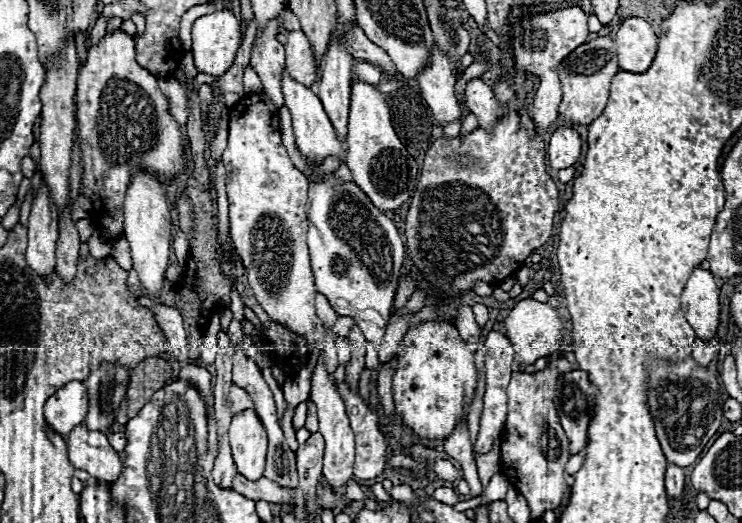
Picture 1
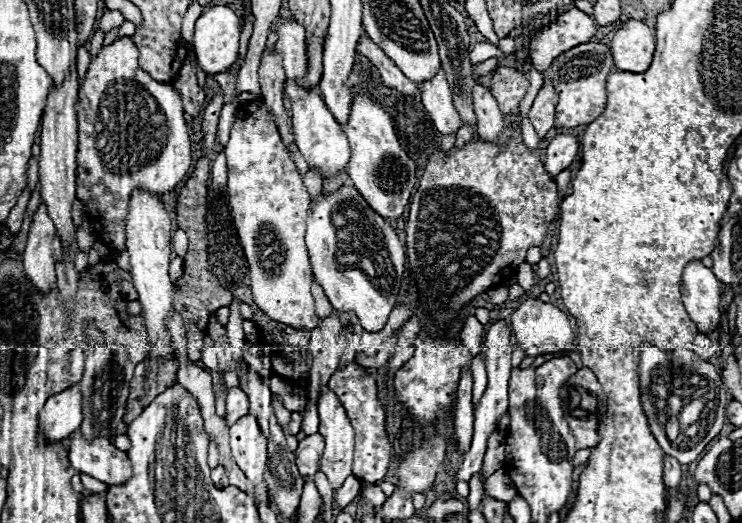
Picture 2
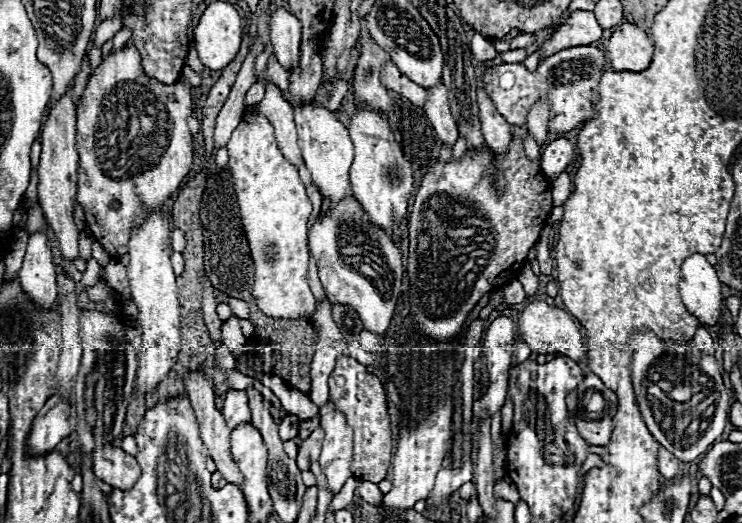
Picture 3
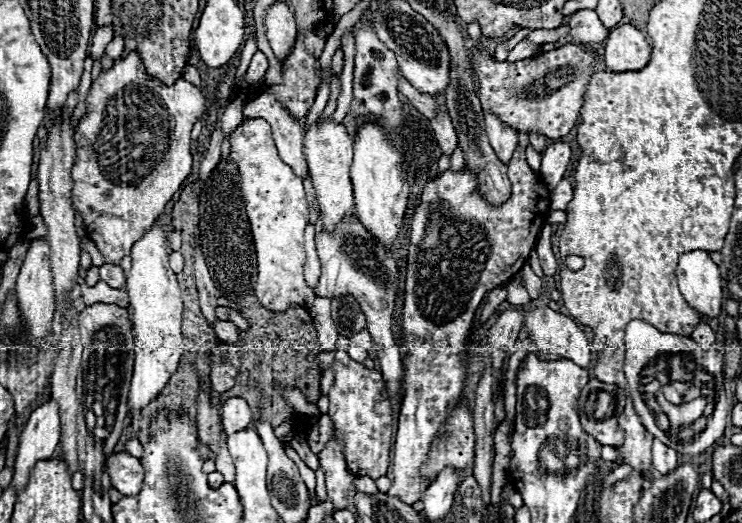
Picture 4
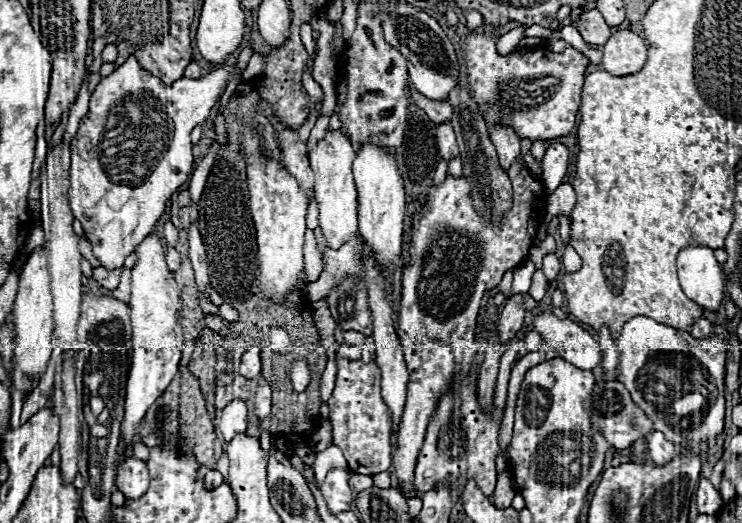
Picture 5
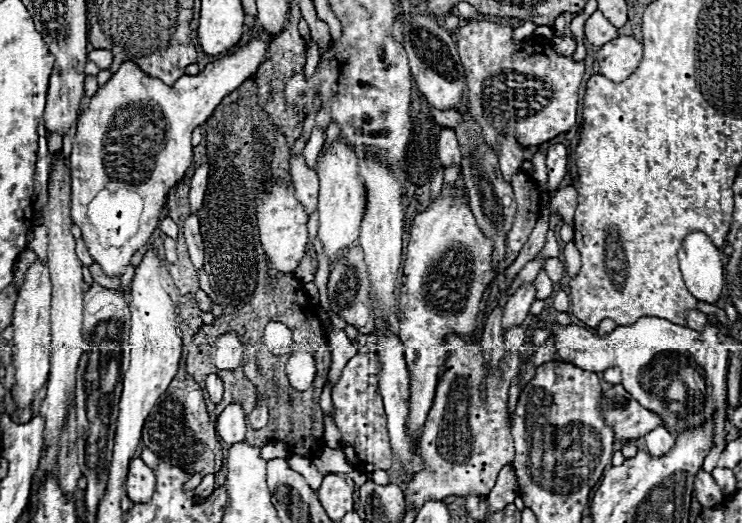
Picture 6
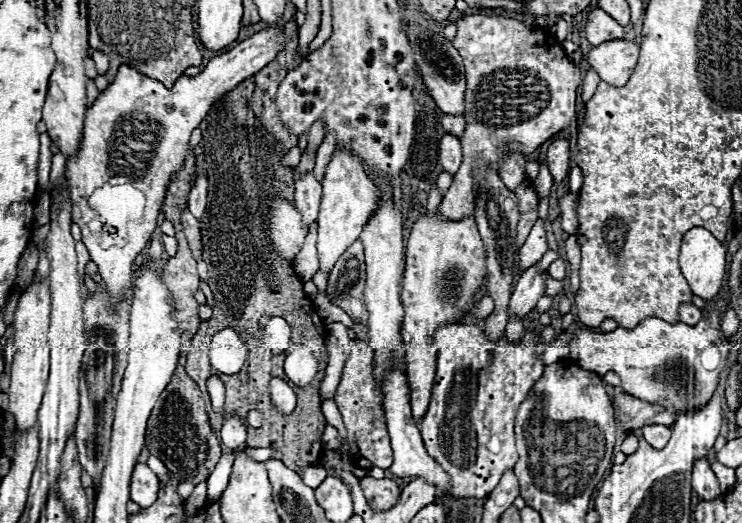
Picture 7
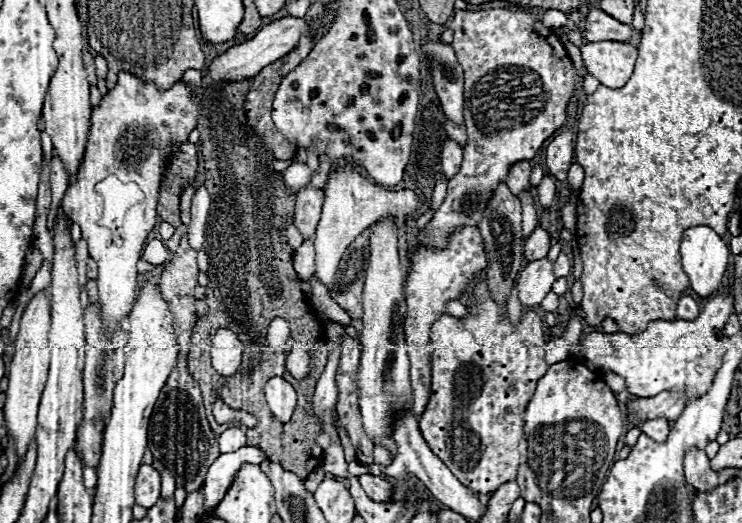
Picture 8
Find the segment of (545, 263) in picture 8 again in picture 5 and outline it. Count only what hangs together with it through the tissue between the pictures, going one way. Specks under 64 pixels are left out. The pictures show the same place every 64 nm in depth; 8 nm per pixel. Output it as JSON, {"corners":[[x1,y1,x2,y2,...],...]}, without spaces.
{"corners":[[516,294,512,298,508,298,508,304,504,306,504,312,500,314,500,320,498,320,498,332,500,332,500,338,504,344,508,344,516,332,522,328,522,322,524,322,524,296,526,294]]}

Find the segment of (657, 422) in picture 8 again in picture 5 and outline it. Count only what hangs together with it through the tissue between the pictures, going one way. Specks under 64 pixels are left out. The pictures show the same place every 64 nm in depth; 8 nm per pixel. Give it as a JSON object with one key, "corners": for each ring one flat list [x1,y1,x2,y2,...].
{"corners":[[652,432,648,436,648,454,654,464,666,464,666,460,672,460,676,456,676,448,662,432]]}

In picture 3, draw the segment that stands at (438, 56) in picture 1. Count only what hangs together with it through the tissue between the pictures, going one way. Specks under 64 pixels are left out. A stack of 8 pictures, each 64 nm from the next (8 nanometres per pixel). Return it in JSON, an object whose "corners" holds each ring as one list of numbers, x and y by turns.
{"corners":[[438,84,438,86,428,90,426,114,430,118,430,124,436,130,438,138,442,140,442,144,454,146,454,142,458,140,458,128,456,128,456,122,454,122,454,118,450,114,448,92,446,92,444,84]]}

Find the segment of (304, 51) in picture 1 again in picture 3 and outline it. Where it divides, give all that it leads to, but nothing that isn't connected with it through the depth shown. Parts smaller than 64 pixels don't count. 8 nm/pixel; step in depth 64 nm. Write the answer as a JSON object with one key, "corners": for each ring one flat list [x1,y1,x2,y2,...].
{"corners":[[278,6,270,14,270,42,274,48,274,56,288,72,298,62,300,38,302,38,300,22,284,6]]}

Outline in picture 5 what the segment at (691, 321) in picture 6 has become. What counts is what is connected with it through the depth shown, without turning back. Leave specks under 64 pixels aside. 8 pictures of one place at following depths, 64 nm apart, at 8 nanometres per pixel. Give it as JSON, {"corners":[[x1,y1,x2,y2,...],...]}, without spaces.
{"corners":[[698,318,698,320,694,320,690,332,694,332,694,336,698,336,698,338,710,336,710,334,712,334,712,324,710,324,710,320,706,320,706,318]]}

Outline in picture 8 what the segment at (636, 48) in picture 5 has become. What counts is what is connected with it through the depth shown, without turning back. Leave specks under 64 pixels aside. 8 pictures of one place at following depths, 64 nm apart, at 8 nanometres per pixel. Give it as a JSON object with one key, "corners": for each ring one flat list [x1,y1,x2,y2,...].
{"corners":[[588,42,582,46,582,60,600,84,622,88,632,76,638,50,626,42]]}

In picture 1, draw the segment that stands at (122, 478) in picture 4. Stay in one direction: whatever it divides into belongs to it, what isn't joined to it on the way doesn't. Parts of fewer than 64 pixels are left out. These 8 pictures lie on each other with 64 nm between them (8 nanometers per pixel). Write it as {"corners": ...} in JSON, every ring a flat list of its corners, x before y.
{"corners":[[84,424,74,428,68,436,68,454,76,470,86,470,100,482,116,482,122,476,124,464,102,432,90,432]]}

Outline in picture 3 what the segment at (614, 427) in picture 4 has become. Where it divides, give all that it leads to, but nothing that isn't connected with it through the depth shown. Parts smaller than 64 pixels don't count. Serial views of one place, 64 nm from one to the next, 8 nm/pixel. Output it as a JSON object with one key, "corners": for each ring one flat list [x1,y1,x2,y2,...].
{"corners":[[576,414,574,422,576,422,580,436,586,442,590,442,592,446,606,446,610,442,610,436,612,436,612,430,614,430,610,416,604,416,600,420,586,420,584,416]]}

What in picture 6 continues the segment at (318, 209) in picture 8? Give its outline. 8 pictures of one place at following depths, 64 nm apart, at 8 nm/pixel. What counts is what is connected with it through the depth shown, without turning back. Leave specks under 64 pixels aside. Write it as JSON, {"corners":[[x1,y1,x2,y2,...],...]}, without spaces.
{"corners":[[302,154,290,158,290,174,292,174,292,184,296,188,296,198,310,216,312,212,316,212,316,204,318,204,318,192,320,192,318,176,312,168,304,164]]}

